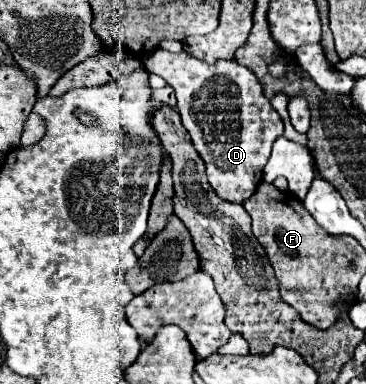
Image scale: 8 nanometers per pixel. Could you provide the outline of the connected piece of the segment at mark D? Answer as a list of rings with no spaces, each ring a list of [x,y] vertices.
[[[155,49],[145,57],[145,69],[161,75],[177,95],[177,109],[183,127],[189,131],[195,149],[207,167],[207,179],[223,201],[243,203],[263,179],[263,167],[271,155],[271,145],[283,135],[283,121],[263,97],[257,77],[235,61],[207,65],[181,53]]]

